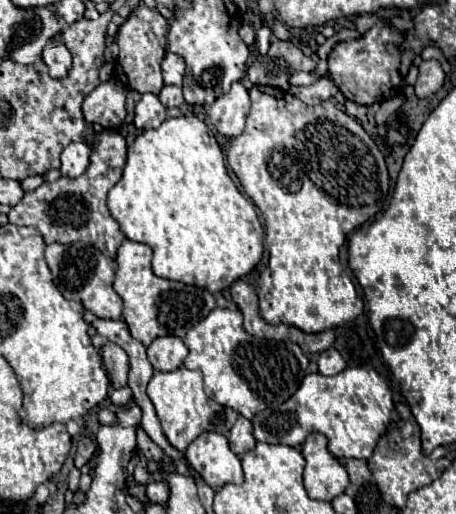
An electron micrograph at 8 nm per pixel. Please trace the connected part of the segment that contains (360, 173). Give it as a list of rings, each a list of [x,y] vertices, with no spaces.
[[[253,86],[249,90],[249,96],[253,100],[253,106],[251,106],[251,114],[249,114],[249,120],[247,120],[247,128],[243,130],[243,134],[239,134],[237,138],[231,140],[231,144],[227,148],[227,162],[229,162],[231,170],[237,174],[245,194],[257,204],[257,208],[261,210],[261,214],[265,218],[265,242],[267,242],[267,248],[269,248],[269,264],[258,275],[259,312],[263,316],[263,320],[273,324],[273,326],[283,322],[283,324],[297,326],[303,332],[323,332],[323,330],[347,324],[363,312],[363,300],[359,298],[351,278],[343,272],[343,268],[339,264],[339,248],[343,246],[345,238],[357,226],[365,224],[369,218],[373,218],[375,214],[379,214],[383,210],[383,206],[387,202],[387,190],[389,190],[389,176],[387,176],[385,158],[379,152],[373,138],[363,130],[363,126],[355,118],[347,116],[341,108],[337,108],[333,100],[325,100],[321,104],[307,106],[305,102],[295,98],[293,94],[289,94],[285,90],[279,90],[279,88],[271,88],[271,86]]]

